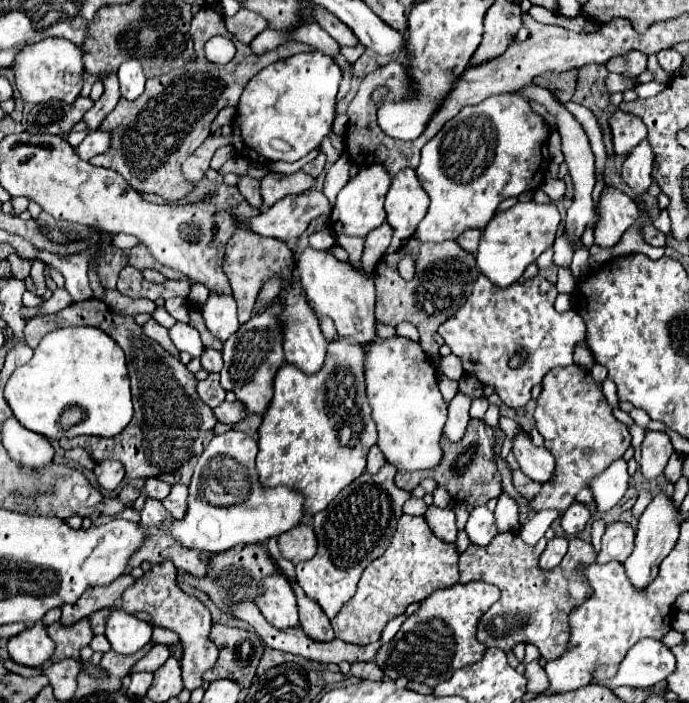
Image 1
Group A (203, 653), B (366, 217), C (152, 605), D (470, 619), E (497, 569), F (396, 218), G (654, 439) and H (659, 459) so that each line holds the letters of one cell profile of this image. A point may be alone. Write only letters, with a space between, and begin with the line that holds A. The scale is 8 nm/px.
A C
B
D
E
F
G H

